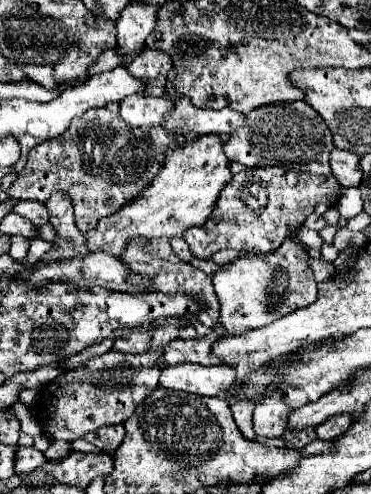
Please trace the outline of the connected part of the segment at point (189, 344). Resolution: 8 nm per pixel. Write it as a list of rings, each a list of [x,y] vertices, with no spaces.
[[[211,329],[211,333],[203,337],[197,335],[195,339],[175,339],[163,349],[157,365],[167,367],[167,365],[185,363],[185,361],[199,363],[199,365],[221,365],[221,361],[217,361],[211,355],[211,345],[215,339],[219,339],[219,335],[223,335],[221,329]]]

